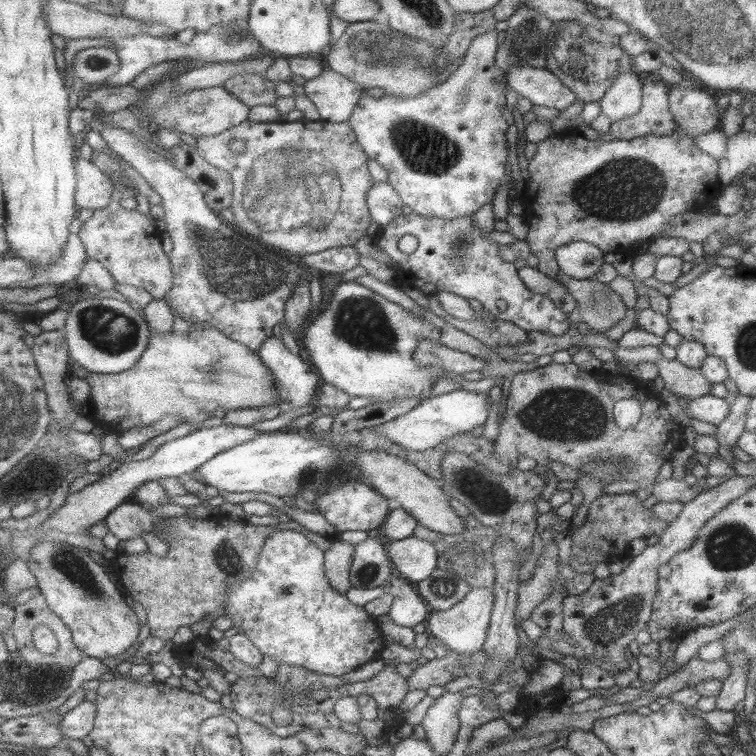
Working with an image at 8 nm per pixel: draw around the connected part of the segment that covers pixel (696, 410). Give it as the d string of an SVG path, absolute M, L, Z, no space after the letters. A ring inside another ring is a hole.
M705 394L695 399L690 399L683 408L684 414L702 422L719 425L730 410L730 400Z

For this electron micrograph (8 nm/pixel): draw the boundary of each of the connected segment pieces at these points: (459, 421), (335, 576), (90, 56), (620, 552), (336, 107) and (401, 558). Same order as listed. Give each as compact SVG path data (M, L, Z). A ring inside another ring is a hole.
M454 390L424 399L406 414L371 427L371 431L396 442L411 451L423 451L459 432L472 431L484 424L488 416L488 394Z
M336 539L334 546L327 551L327 574L331 578L331 583L335 586L338 592L348 592L353 587L351 577L351 570L356 554L356 544L351 542Z
M108 47L88 48L77 53L74 71L87 85L108 85L109 80L119 73L122 63L118 51Z
M602 493L588 508L588 516L582 526L577 529L569 529L573 540L571 547L572 557L591 564L610 563L615 559L627 556L630 553L630 542L634 538L648 538L660 536L669 524L658 520L652 512L652 508L642 505L642 501L633 493L607 494ZM583 546L601 551L601 555L591 555L583 549Z
M327 68L318 78L307 80L300 90L318 105L324 119L342 124L352 118L360 104L360 93L367 89L345 74Z
M412 536L402 540L389 540L388 543L388 556L391 556L398 575L413 584L422 582L438 568L439 556L430 541Z

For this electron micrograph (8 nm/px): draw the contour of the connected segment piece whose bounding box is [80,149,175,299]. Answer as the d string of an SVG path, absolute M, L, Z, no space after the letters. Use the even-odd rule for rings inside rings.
M95 149L92 159L111 177L115 191L106 210L95 210L95 214L82 226L80 236L86 244L88 254L94 260L102 262L118 283L132 284L139 289L150 291L158 299L166 299L174 289L175 269L171 256L164 250L163 232L156 226L155 219L150 214L124 208L124 198L130 195L135 197L139 192L136 181L123 169L120 157Z

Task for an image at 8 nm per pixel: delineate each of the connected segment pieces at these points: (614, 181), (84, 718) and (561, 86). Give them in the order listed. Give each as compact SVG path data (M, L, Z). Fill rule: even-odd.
M673 85L669 89L668 103L670 104L672 117L674 117L674 123L680 127L679 131L674 130L672 133L666 136L648 135L640 136L632 140L588 140L582 138L580 134L550 134L546 139L540 140L540 142L536 145L536 154L531 159L529 159L527 170L529 172L530 178L528 181L526 181L526 187L524 188L524 193L521 197L521 199L533 201L533 203L526 206L526 214L532 214L532 216L536 216L534 218L526 219L529 224L527 242L528 246L530 246L531 253L534 254L536 258L538 258L537 270L540 270L540 272L546 274L546 276L549 278L554 278L554 280L558 281L560 268L555 258L555 251L560 248L560 246L564 246L566 244L580 240L594 244L594 246L600 248L604 253L626 253L632 254L632 256L635 257L636 254L640 254L640 252L637 250L639 245L641 245L642 242L651 242L654 238L656 238L656 234L660 236L662 232L666 232L665 228L667 227L667 224L677 214L680 214L686 210L702 210L702 208L705 207L708 203L716 199L724 189L724 186L720 184L722 177L719 170L719 163L714 157L702 151L694 141L694 138L696 138L696 136L700 136L700 134L721 129L720 126L722 111L717 106L716 102L717 98L715 93L708 89L692 89L680 87L679 85Z
M84 701L75 709L72 709L62 722L62 731L66 739L84 740L91 736L95 730L98 710L96 701Z
M510 65L507 68L506 83L517 92L519 98L528 98L536 106L564 110L578 99L571 88L545 68Z

